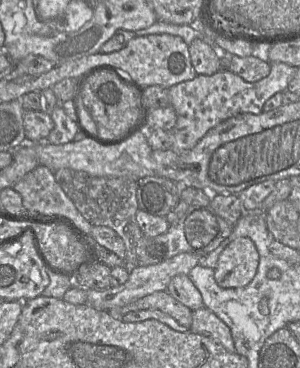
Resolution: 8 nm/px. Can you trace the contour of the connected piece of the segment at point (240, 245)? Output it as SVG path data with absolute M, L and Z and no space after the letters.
M240 237L229 243L219 255L214 277L223 288L245 287L253 280L258 264L255 243L248 237Z

